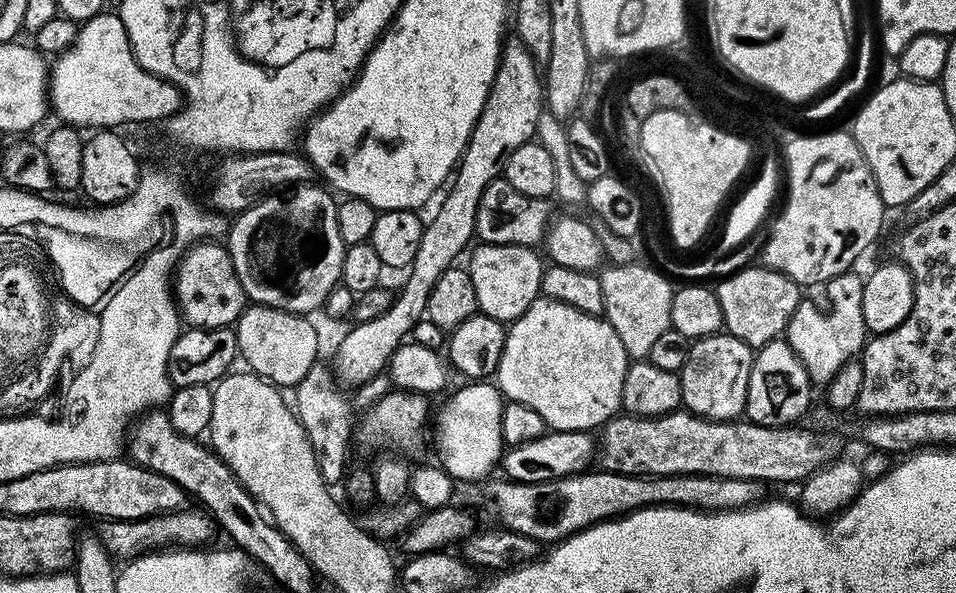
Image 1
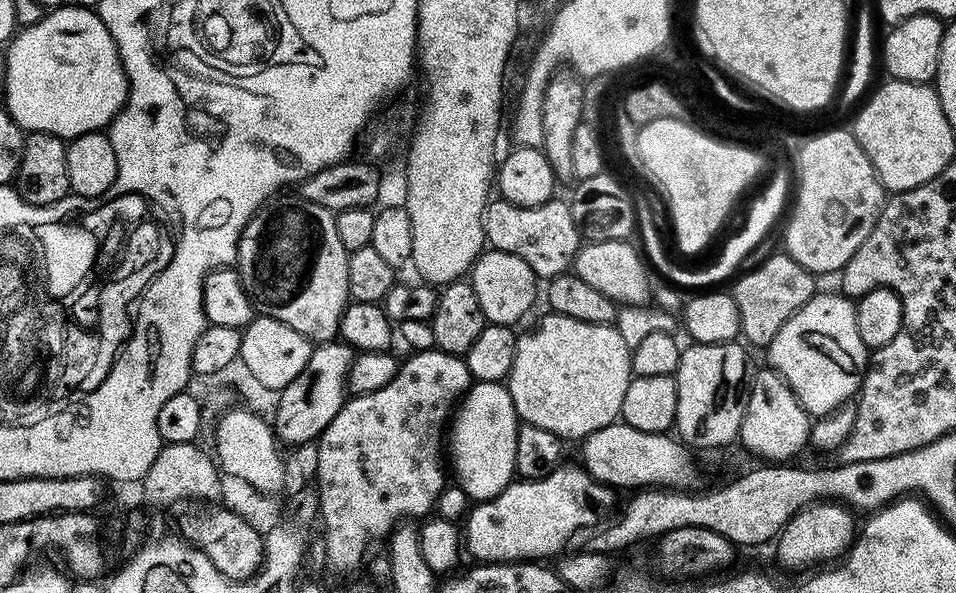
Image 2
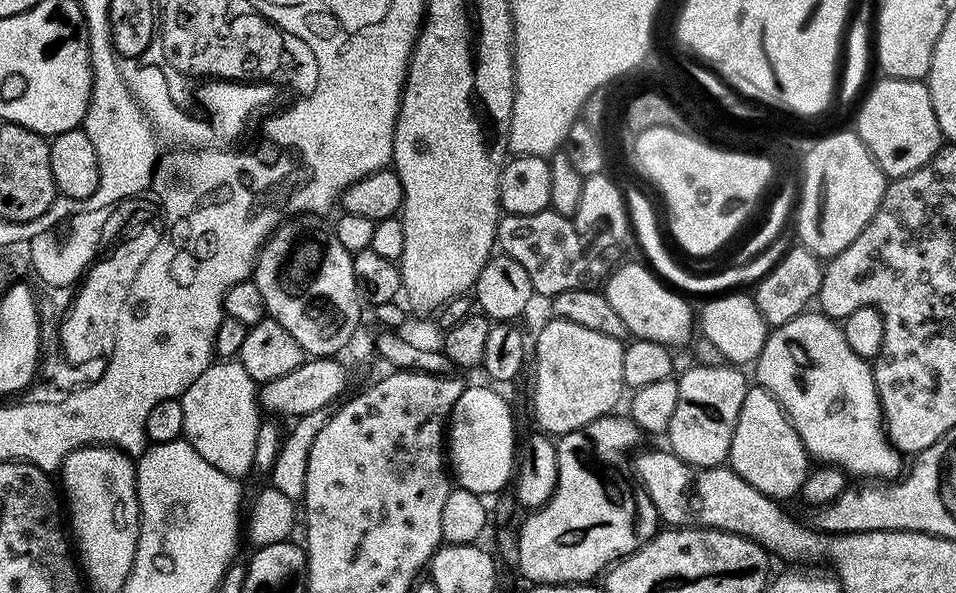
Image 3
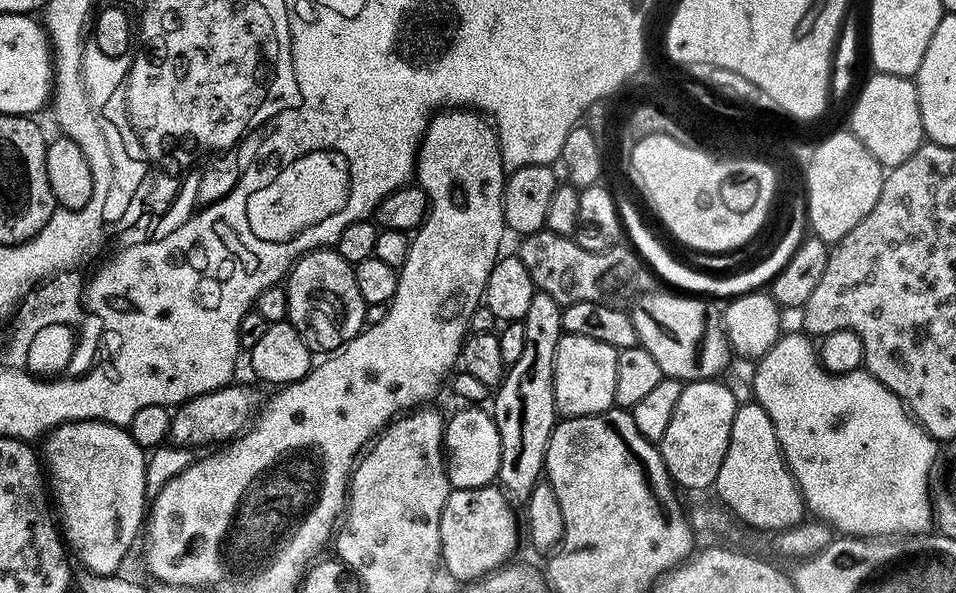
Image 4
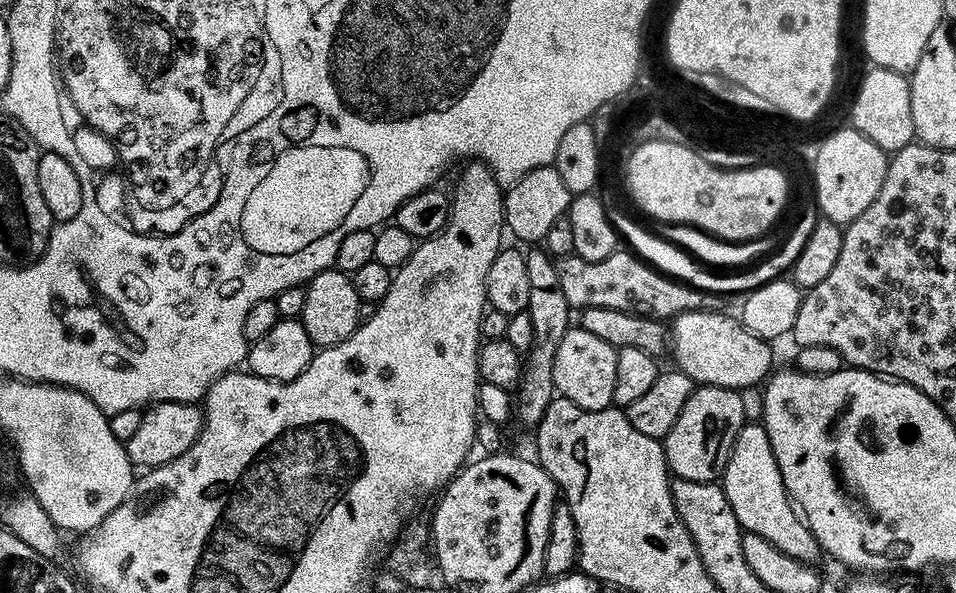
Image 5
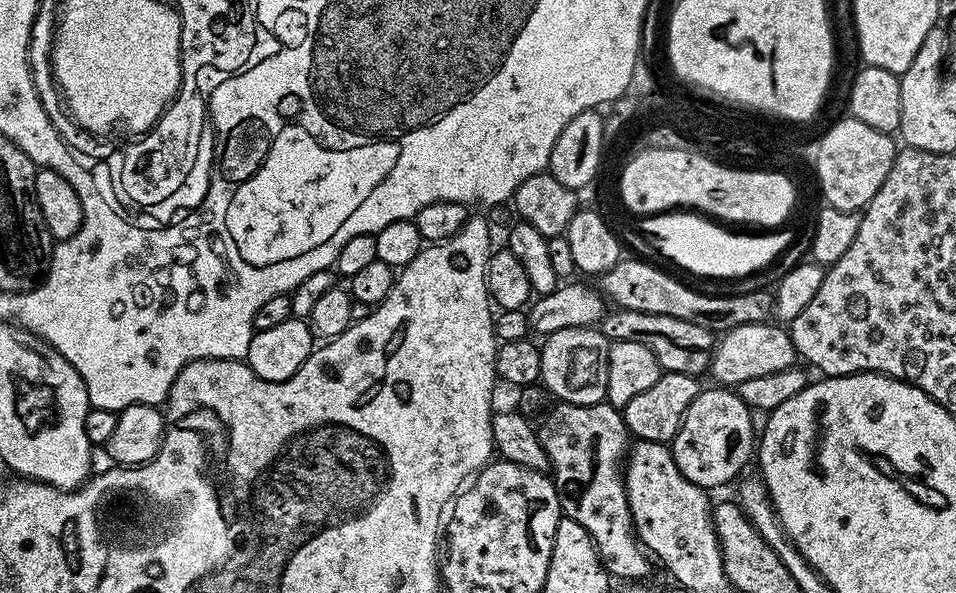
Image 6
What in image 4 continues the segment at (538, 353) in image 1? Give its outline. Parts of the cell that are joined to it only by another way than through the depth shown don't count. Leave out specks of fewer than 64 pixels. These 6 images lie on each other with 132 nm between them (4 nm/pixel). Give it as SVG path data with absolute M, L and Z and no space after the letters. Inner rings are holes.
M561 335L556 351L556 411L561 417L589 416L607 412L616 403L614 378L616 377L617 349L606 342L594 342L585 336Z

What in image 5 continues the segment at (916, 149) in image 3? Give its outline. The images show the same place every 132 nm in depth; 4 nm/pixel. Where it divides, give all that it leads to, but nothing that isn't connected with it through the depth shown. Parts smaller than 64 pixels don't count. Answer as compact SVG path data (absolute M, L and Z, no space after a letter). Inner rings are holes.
M869 67L869 72L860 80L860 89L852 100L851 127L860 132L874 146L886 154L902 150L902 146L913 143L916 131L914 118L910 114L910 80L903 72L889 68Z

